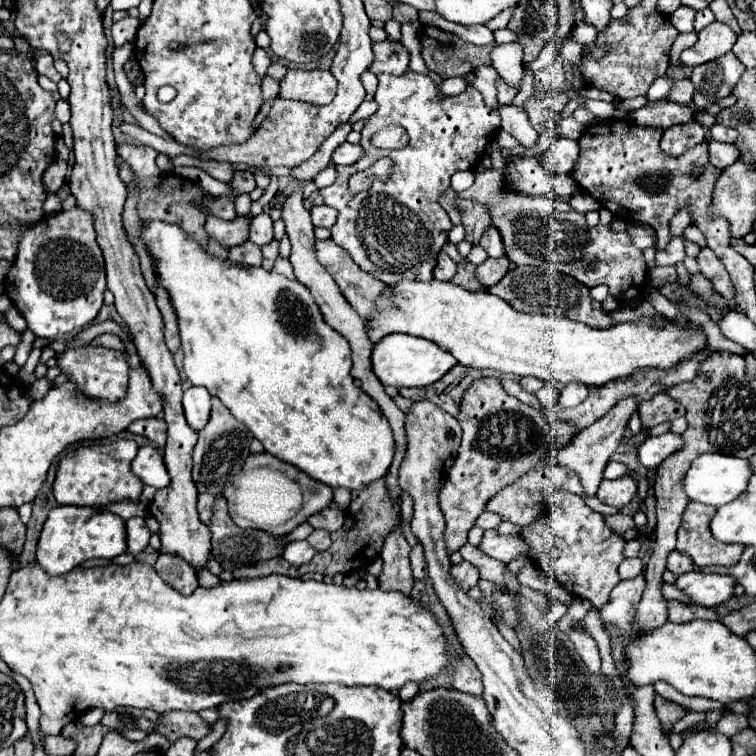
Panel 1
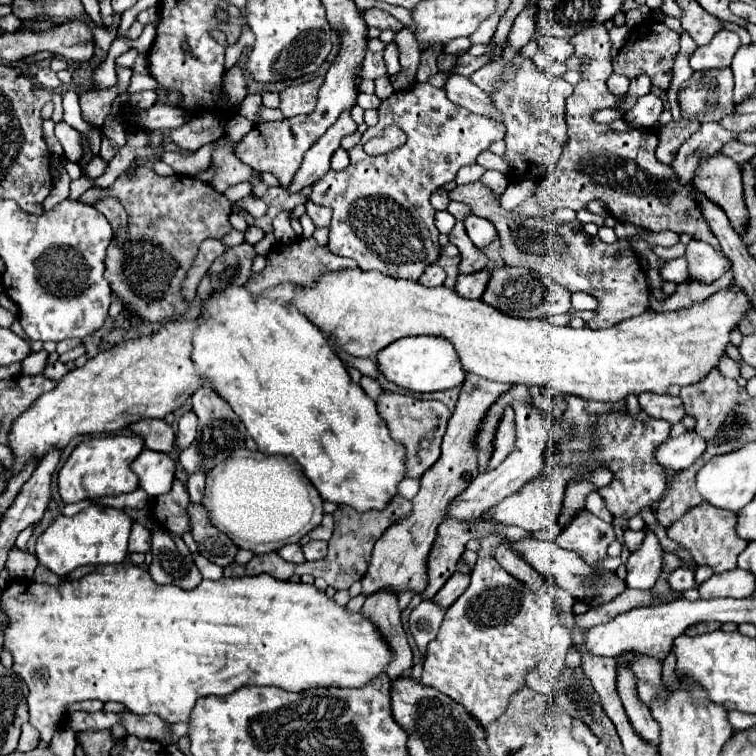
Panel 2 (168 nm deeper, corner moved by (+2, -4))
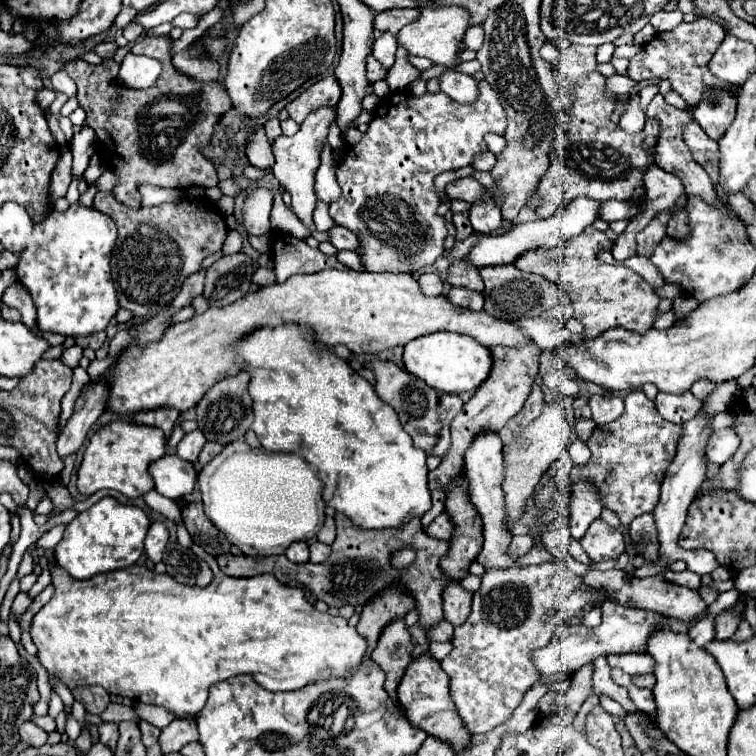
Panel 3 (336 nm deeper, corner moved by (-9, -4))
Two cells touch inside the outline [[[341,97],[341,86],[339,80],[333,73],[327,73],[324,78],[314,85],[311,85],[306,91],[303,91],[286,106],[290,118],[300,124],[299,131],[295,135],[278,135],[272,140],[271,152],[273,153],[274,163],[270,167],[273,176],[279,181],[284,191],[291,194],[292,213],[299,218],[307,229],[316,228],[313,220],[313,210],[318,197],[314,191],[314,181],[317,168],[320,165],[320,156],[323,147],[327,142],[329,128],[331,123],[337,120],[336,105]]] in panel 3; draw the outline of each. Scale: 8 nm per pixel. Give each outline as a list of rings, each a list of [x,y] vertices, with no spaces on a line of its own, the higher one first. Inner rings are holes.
[[[327,73],[323,79],[303,91],[297,99],[288,103],[286,109],[290,118],[300,124],[307,115],[316,109],[324,106],[336,106],[340,97],[339,80],[334,73]]]
[[[336,106],[320,107],[307,115],[303,123],[300,123],[300,128],[295,135],[278,135],[272,140],[271,152],[273,153],[274,163],[270,167],[273,176],[279,181],[284,191],[291,194],[292,213],[299,218],[307,229],[314,230],[316,228],[313,220],[313,210],[318,197],[314,191],[314,181],[317,168],[320,165],[320,156],[323,152],[323,147],[327,142],[329,128],[331,123],[337,120]]]

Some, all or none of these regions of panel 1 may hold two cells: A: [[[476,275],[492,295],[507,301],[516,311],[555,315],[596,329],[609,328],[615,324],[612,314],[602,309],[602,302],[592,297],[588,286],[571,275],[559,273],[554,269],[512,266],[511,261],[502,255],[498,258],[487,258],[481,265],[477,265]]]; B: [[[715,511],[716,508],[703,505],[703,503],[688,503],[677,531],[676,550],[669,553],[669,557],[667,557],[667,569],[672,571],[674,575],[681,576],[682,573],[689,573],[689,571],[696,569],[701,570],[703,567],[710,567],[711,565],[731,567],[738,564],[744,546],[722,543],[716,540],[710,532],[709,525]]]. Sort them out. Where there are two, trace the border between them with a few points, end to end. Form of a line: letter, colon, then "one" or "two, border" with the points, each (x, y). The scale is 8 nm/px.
A: two, border (512, 266), (498, 282), (487, 288)
B: two, border (676, 550), (685, 554), (696, 568)

